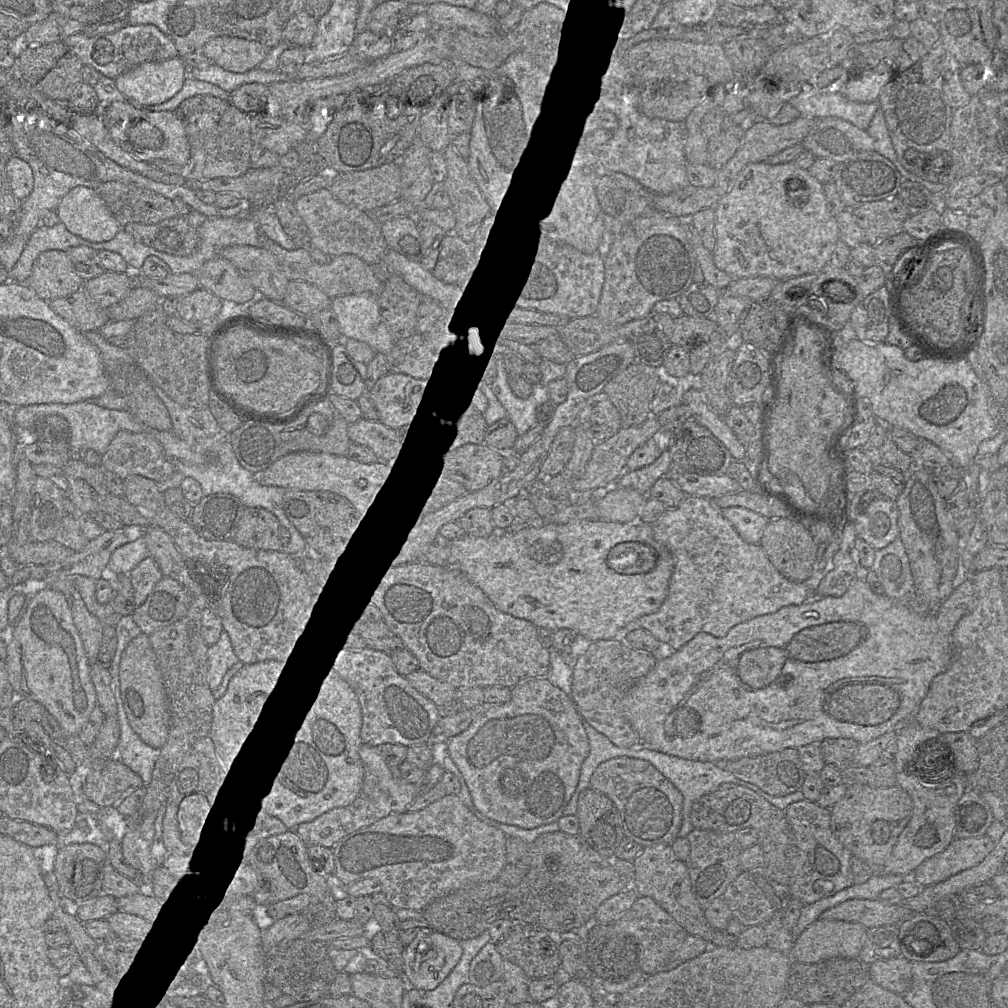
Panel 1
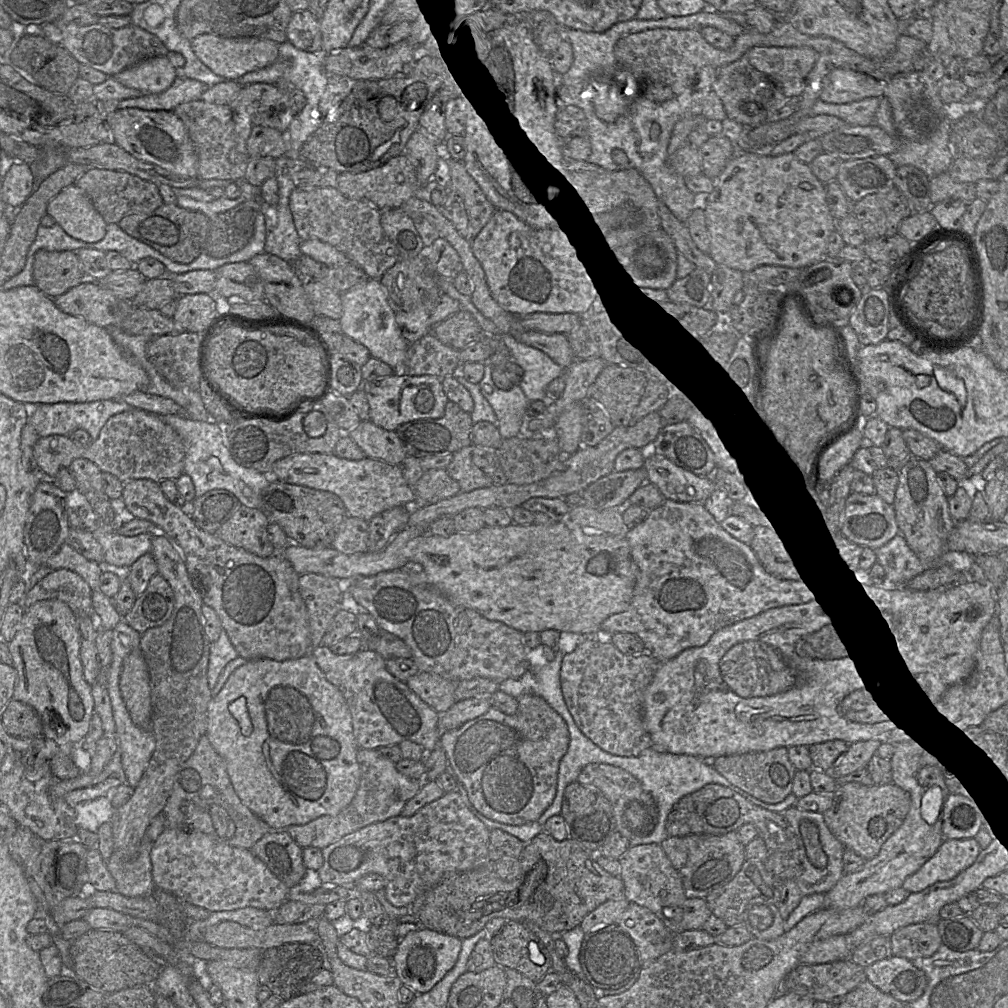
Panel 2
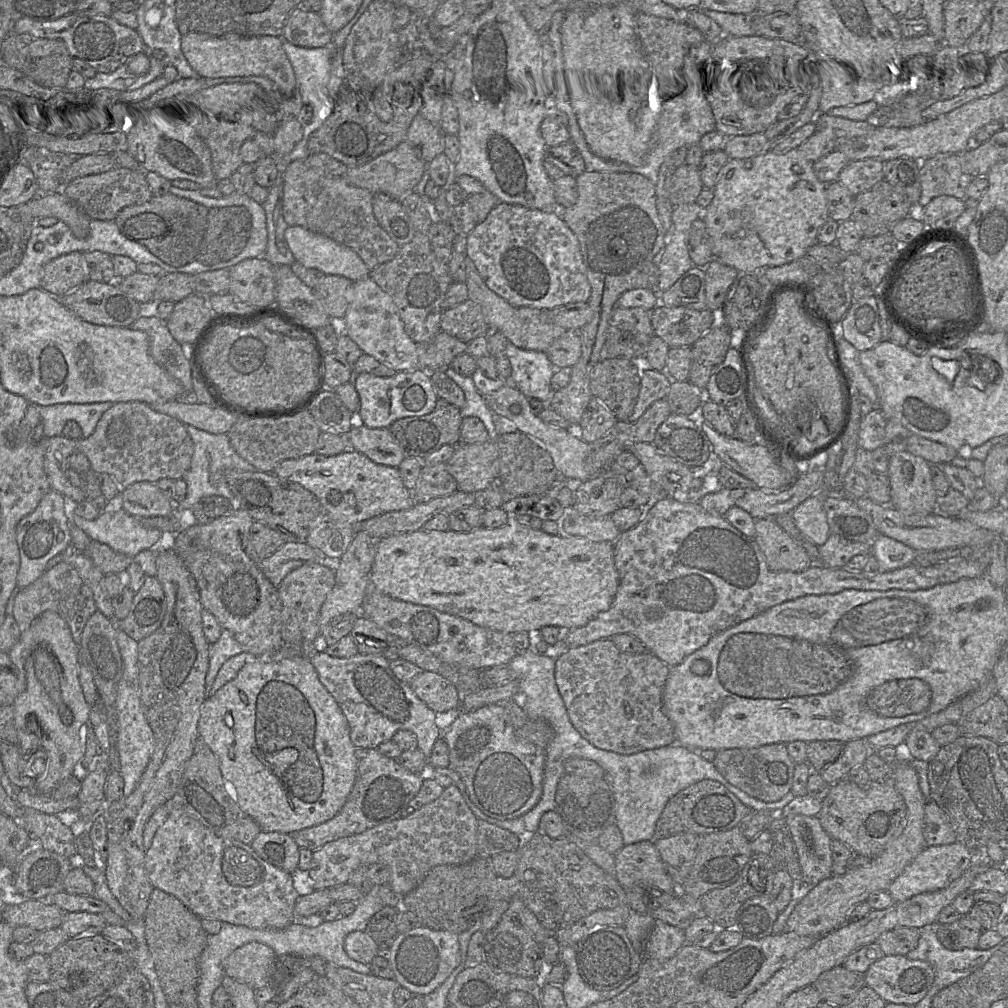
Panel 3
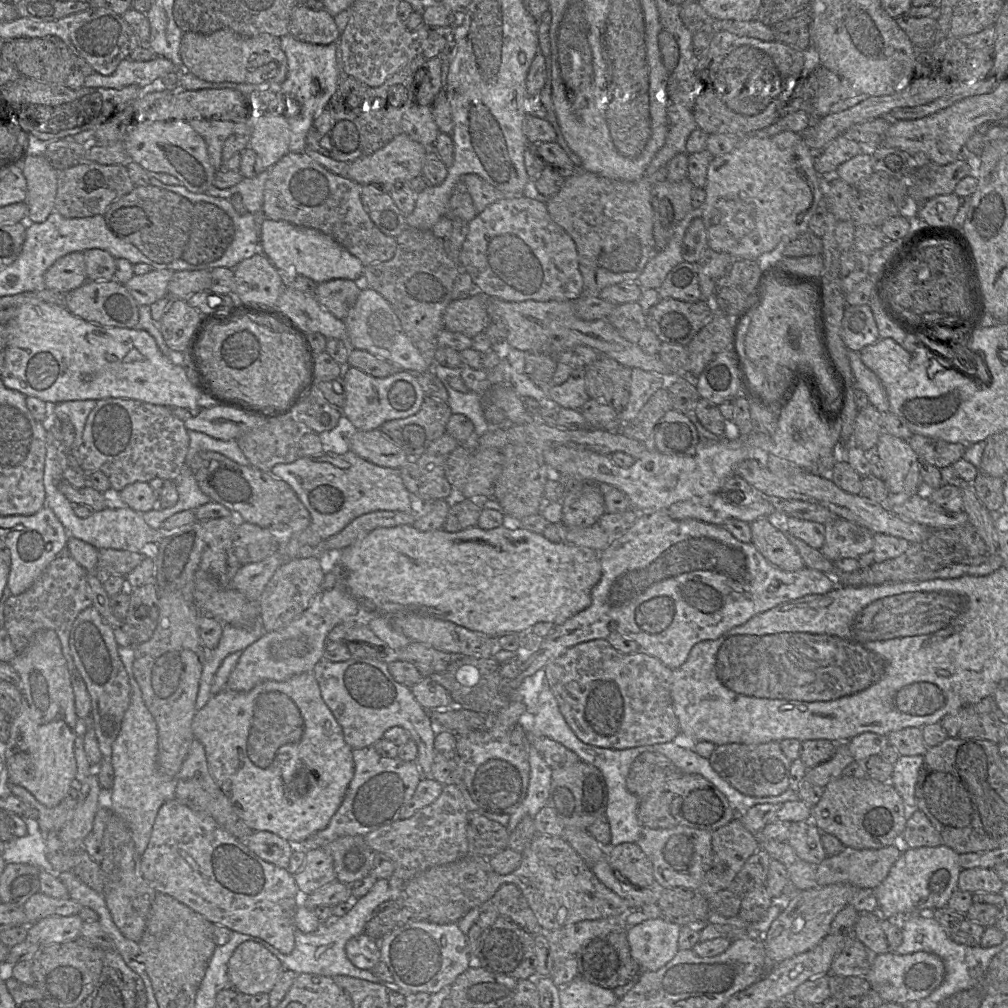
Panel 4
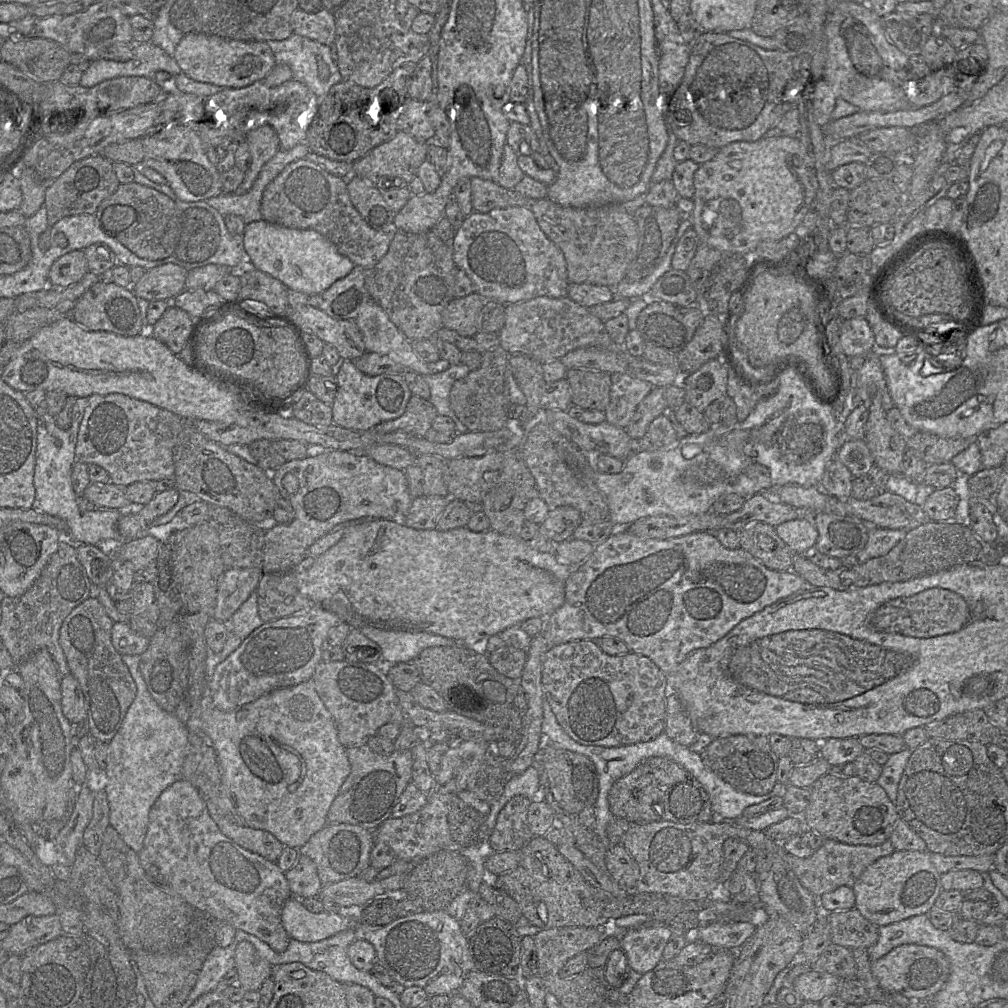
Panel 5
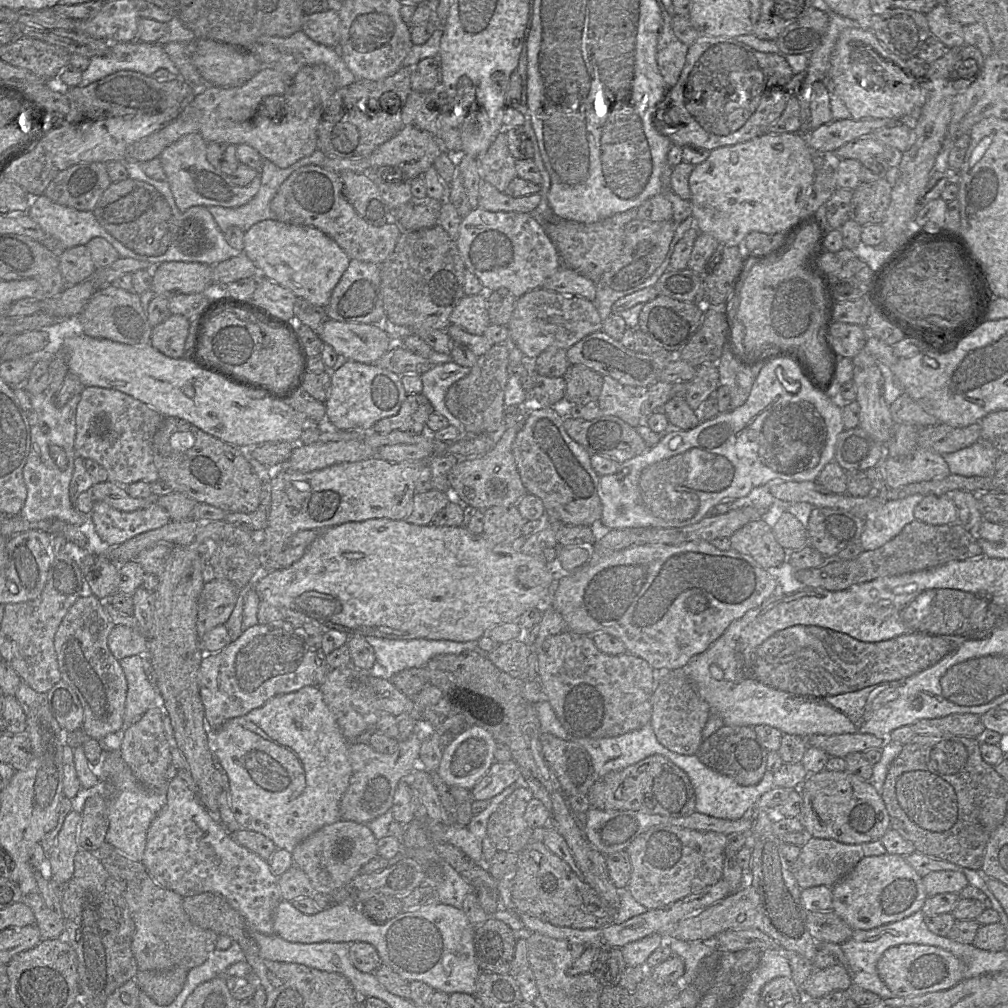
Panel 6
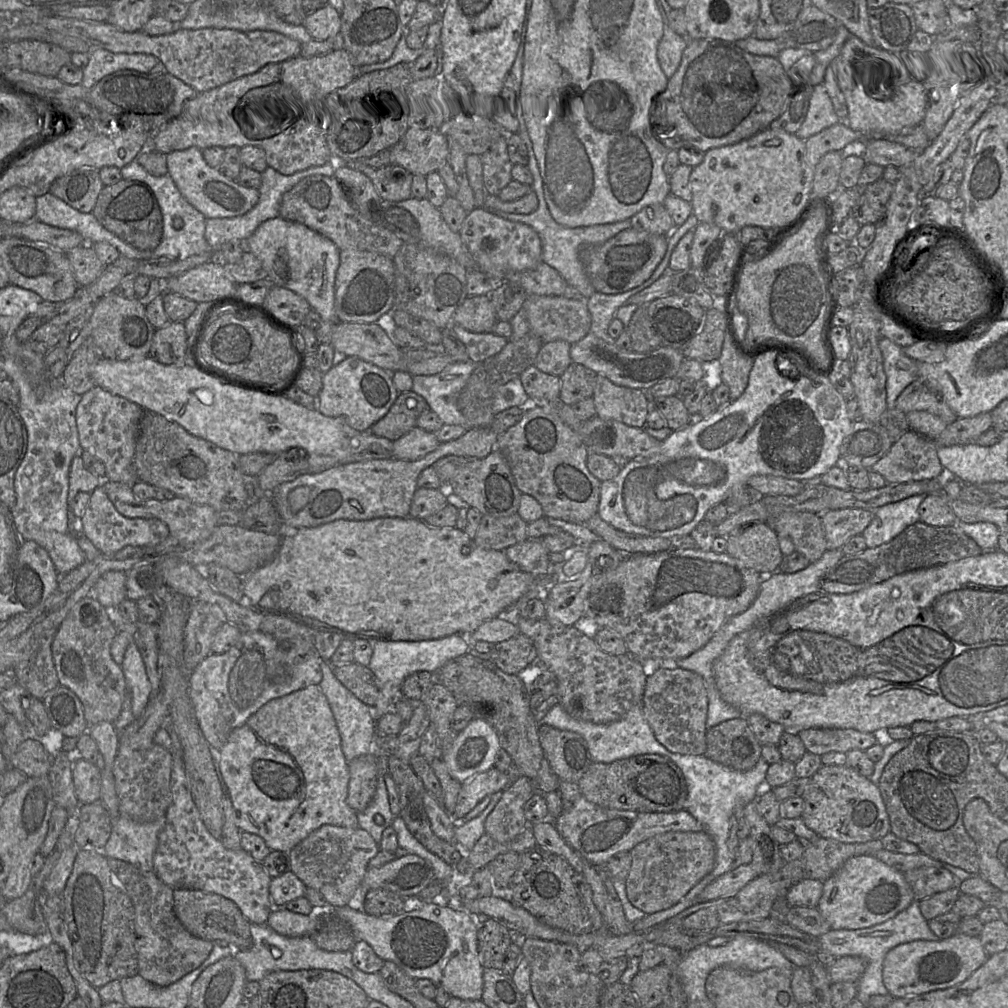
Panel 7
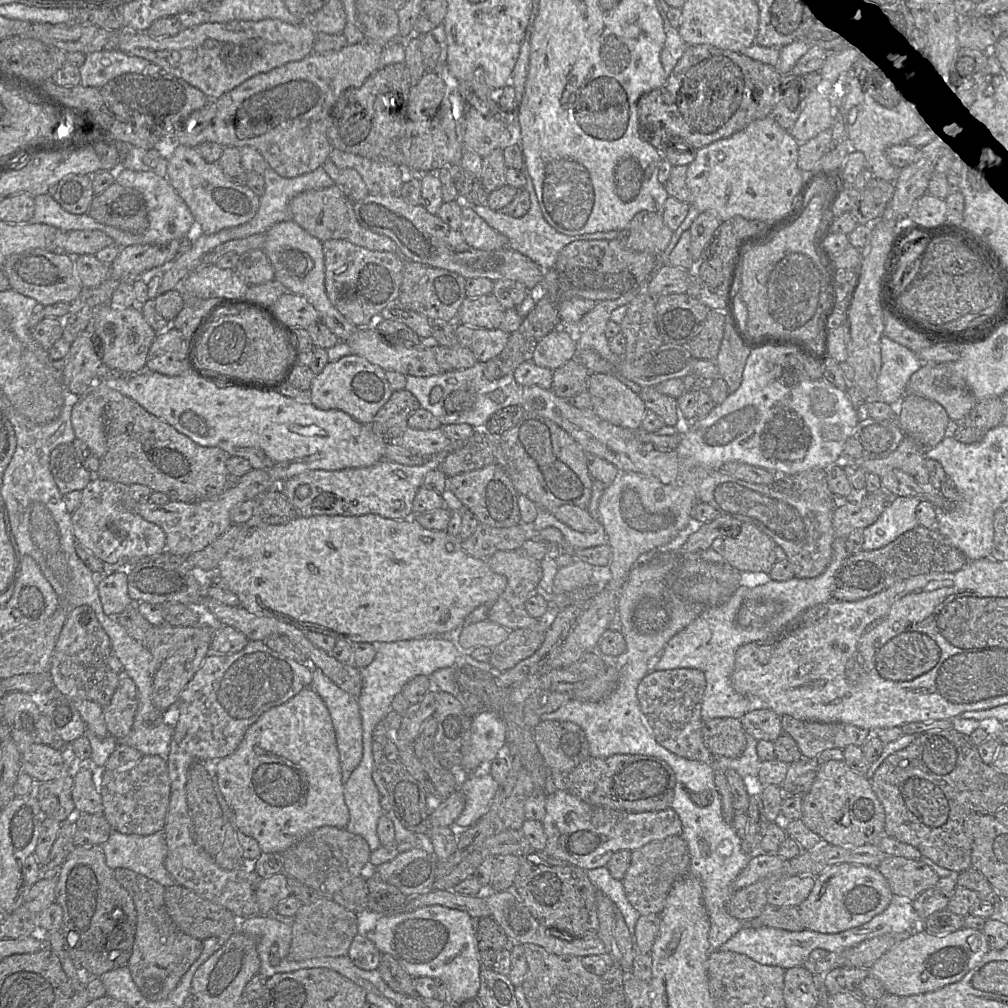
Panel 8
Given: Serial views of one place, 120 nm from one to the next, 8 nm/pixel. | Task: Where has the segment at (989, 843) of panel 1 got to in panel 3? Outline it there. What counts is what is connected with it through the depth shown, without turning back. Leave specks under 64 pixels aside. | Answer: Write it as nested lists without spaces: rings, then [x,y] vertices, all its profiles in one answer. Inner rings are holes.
[[[959,842],[927,846],[891,883],[887,892],[894,902],[902,902],[918,894],[942,890],[961,877],[971,864],[971,850]]]

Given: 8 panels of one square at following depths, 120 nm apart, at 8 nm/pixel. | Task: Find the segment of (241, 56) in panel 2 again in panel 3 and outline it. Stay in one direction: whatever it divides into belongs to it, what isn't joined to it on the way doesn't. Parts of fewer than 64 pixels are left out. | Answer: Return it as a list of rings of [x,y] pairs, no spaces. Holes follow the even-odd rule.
[[[191,32],[181,38],[181,50],[201,78],[213,80],[235,78],[265,78],[275,82],[280,93],[293,95],[298,79],[283,48],[283,38],[274,36],[240,36],[228,33],[212,36]]]

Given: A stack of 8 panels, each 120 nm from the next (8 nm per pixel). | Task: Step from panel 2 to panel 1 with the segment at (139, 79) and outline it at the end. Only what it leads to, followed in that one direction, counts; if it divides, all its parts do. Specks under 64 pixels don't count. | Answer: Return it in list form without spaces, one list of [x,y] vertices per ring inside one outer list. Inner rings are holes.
[[[183,59],[144,62],[116,77],[117,89],[130,101],[142,105],[161,104],[180,91],[187,77]]]

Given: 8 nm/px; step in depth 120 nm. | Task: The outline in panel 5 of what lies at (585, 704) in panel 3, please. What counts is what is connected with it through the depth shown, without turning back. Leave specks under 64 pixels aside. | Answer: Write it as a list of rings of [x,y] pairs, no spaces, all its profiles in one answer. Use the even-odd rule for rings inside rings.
[[[594,640],[554,646],[542,663],[544,698],[563,730],[583,745],[618,747],[658,737],[665,728],[670,681],[648,657],[631,651],[611,656]]]

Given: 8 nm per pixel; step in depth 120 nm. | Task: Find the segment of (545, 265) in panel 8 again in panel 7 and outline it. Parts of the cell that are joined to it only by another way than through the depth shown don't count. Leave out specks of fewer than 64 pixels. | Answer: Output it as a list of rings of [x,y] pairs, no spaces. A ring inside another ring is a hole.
[[[533,147],[527,150],[527,166],[530,169],[533,177],[532,184],[530,186],[531,190],[535,192],[538,199],[537,208],[528,214],[508,213],[500,210],[490,211],[494,212],[496,215],[504,219],[514,222],[521,222],[532,227],[537,232],[541,240],[541,261],[554,268],[564,278],[568,286],[574,288],[581,294],[582,298],[585,298],[587,300],[594,293],[595,289],[592,286],[584,270],[584,266],[579,259],[579,251],[581,245],[600,245],[621,232],[622,230],[629,228],[631,226],[631,222],[629,219],[625,219],[613,223],[574,228],[558,224],[551,216],[544,198],[542,179],[539,172],[539,166],[533,151]]]

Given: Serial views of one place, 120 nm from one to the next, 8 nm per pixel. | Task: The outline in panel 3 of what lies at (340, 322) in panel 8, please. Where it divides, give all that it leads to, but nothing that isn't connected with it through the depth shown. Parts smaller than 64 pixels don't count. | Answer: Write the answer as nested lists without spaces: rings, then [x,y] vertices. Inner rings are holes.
[[[288,226],[285,240],[295,261],[325,275],[344,277],[356,282],[368,277],[369,269],[350,248],[327,236],[311,232],[300,226]]]

